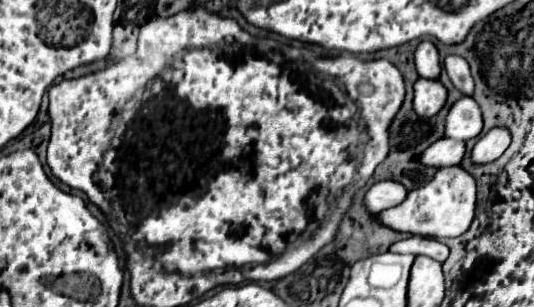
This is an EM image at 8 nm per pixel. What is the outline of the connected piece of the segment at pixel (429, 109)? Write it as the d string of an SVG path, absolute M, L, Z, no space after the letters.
M419 79L415 83L415 99L413 99L413 109L419 113L421 119L431 119L435 117L447 99L447 91L441 85L441 81L429 81L429 79Z

